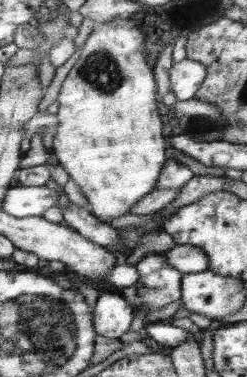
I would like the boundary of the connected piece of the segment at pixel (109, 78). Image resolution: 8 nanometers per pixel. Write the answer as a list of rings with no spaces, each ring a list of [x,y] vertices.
[[[133,16],[127,18],[117,17],[116,19],[95,25],[89,34],[86,42],[81,50],[79,59],[74,64],[73,69],[69,72],[63,87],[59,94],[59,112],[57,112],[57,129],[53,136],[53,144],[51,152],[55,154],[60,165],[66,170],[70,178],[73,179],[82,188],[82,192],[91,204],[91,214],[98,218],[101,222],[109,224],[108,220],[117,220],[119,216],[125,216],[132,212],[133,208],[145,198],[151,191],[155,190],[159,176],[165,164],[165,136],[161,132],[161,114],[157,110],[157,86],[155,86],[155,78],[151,66],[147,64],[147,55],[145,52],[146,38],[144,30]]]

